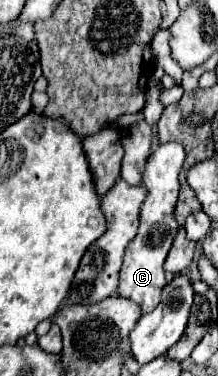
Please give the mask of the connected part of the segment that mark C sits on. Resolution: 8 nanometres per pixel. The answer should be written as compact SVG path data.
M163 143L159 149L151 153L147 161L147 173L143 175L143 185L147 187L147 199L141 207L141 225L137 237L129 243L121 267L121 283L117 295L135 301L143 313L157 307L161 299L161 289L167 283L163 275L165 257L179 233L179 223L175 219L175 205L179 197L179 173L185 161L183 145L179 143Z

